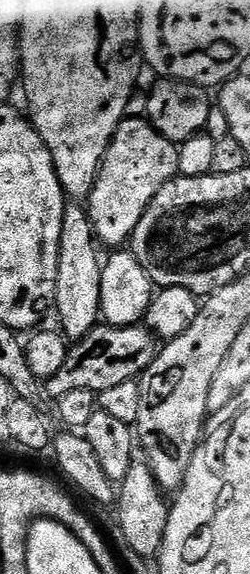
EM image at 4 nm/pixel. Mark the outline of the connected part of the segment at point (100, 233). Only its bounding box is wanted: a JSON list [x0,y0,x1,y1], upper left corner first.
[88,118,179,249]

